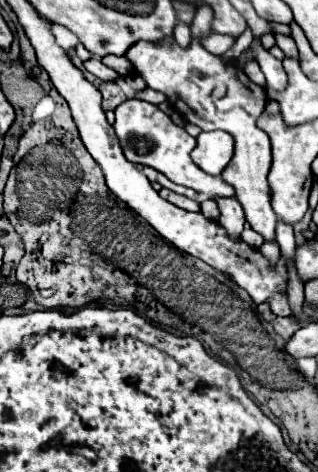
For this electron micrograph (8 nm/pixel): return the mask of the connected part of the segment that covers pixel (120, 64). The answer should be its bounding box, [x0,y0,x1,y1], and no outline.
[102,56,132,76]

